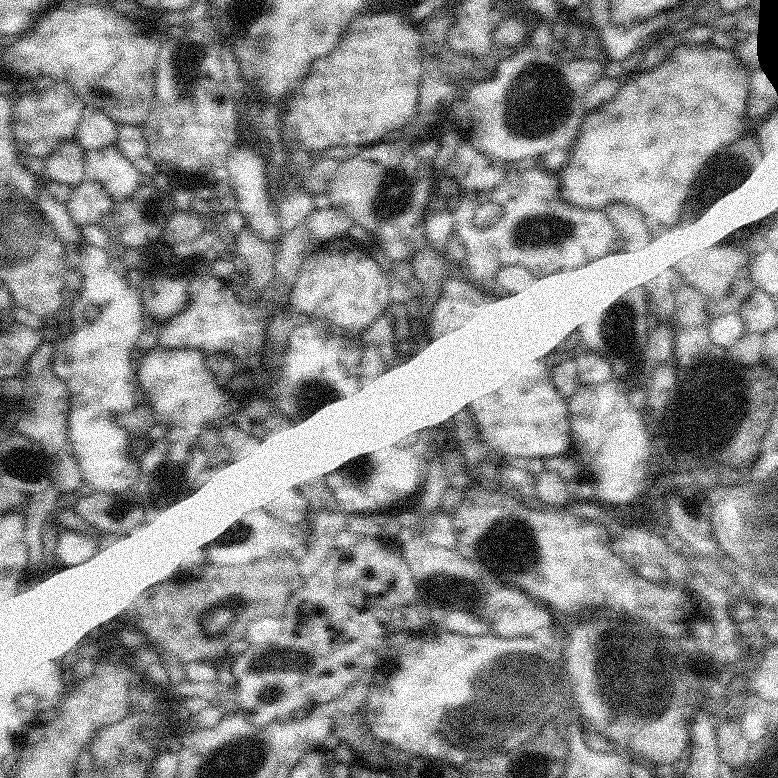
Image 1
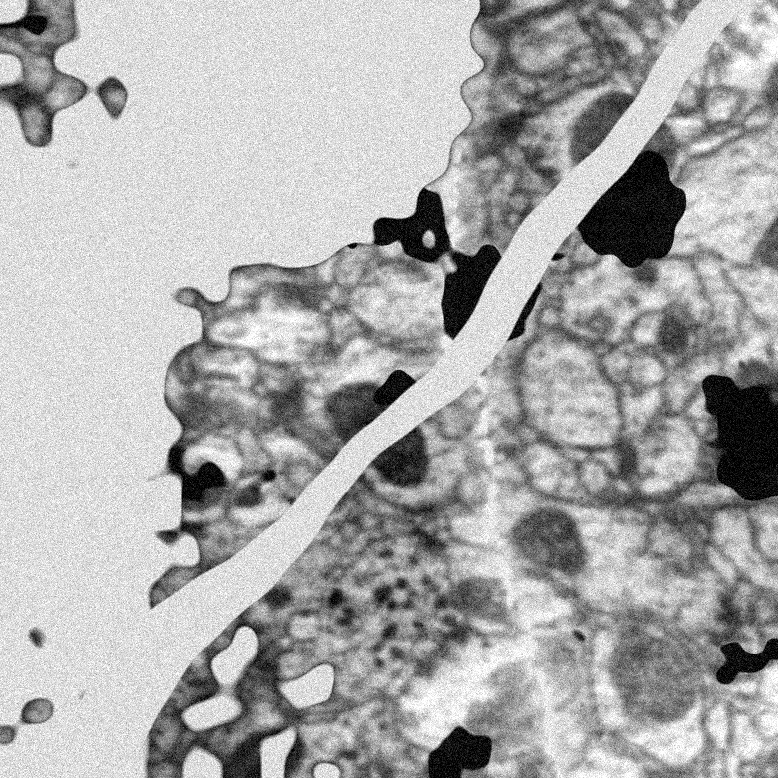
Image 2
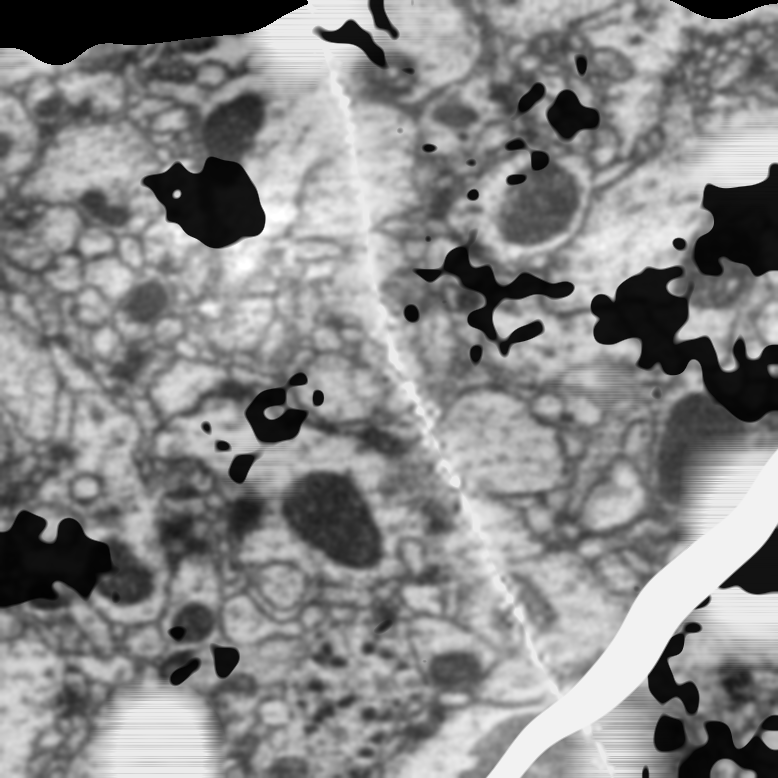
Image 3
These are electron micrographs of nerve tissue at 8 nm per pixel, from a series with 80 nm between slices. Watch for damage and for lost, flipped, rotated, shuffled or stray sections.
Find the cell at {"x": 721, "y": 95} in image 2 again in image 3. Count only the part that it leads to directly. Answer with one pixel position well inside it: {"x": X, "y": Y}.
{"x": 606, "y": 142}

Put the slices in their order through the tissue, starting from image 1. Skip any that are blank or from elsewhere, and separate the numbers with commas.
1, 2, 3

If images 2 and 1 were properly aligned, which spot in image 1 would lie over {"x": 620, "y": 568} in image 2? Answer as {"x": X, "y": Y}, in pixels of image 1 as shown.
{"x": 588, "y": 576}

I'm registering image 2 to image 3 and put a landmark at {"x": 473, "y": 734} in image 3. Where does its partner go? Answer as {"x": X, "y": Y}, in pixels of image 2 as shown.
{"x": 490, "y": 664}

